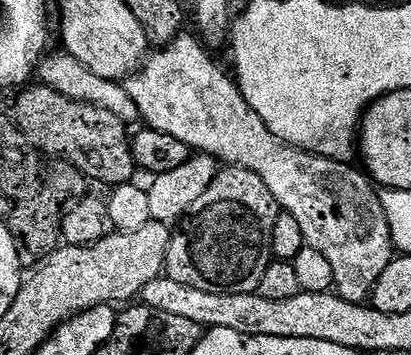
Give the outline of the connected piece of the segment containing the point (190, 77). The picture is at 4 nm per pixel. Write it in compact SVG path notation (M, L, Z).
M178 34L164 48L156 49L140 69L124 81L126 91L138 107L140 119L150 128L171 134L171 138L179 138L179 142L183 142L190 150L217 157L222 165L246 168L259 174L267 190L271 190L278 209L299 221L306 245L319 250L319 254L327 258L331 271L335 273L333 288L336 295L347 302L366 303L372 297L375 282L379 282L379 274L387 270L395 255L391 226L387 222L387 214L374 181L360 167L352 168L352 163L323 158L302 148L292 148L275 138L275 134L267 130L263 118L259 118L259 114L255 114L255 110L251 110L243 98L236 79L230 73L228 76L205 53L206 45L196 35L185 35Z

